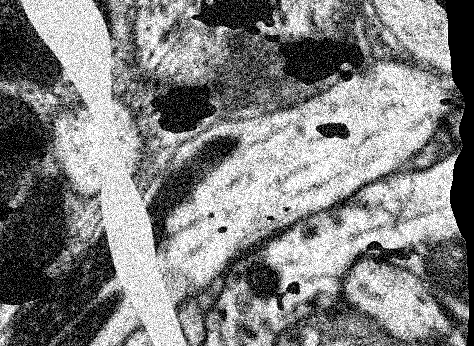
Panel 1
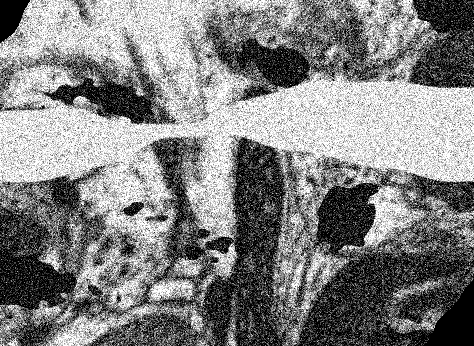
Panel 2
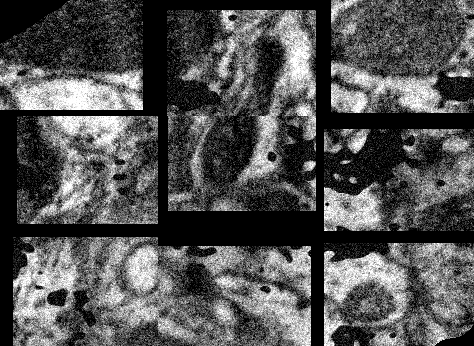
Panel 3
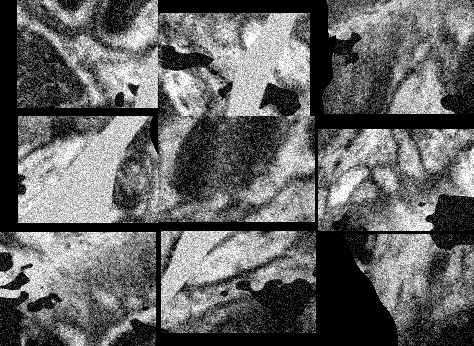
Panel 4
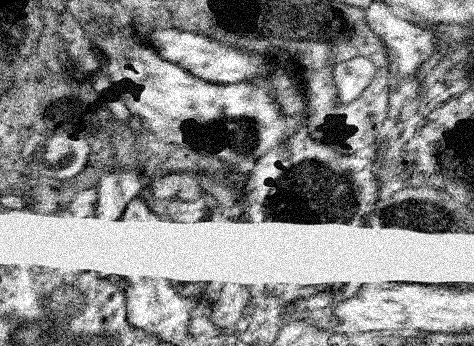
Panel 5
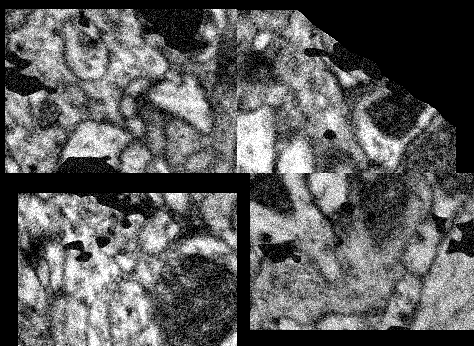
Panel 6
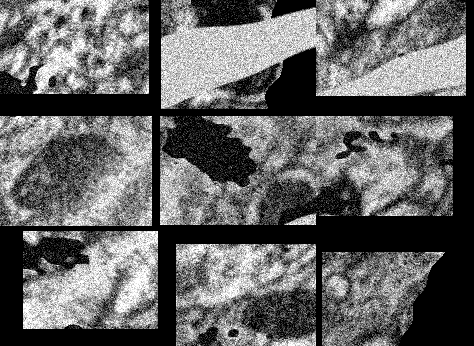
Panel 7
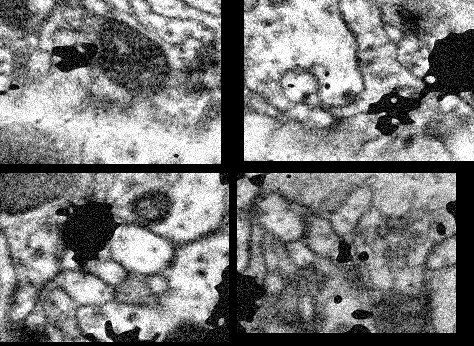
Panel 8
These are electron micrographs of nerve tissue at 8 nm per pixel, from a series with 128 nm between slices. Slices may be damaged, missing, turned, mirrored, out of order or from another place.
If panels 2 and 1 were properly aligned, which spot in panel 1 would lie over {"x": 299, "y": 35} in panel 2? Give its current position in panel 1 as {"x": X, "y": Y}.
{"x": 236, "y": 68}

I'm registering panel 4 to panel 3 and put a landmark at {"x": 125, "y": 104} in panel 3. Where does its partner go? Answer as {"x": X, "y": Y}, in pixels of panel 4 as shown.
{"x": 451, "y": 52}

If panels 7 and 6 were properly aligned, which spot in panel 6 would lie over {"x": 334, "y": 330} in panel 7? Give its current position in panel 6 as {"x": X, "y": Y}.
{"x": 305, "y": 125}

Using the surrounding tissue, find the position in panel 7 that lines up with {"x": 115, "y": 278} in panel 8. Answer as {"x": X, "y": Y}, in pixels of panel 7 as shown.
{"x": 412, "y": 26}

